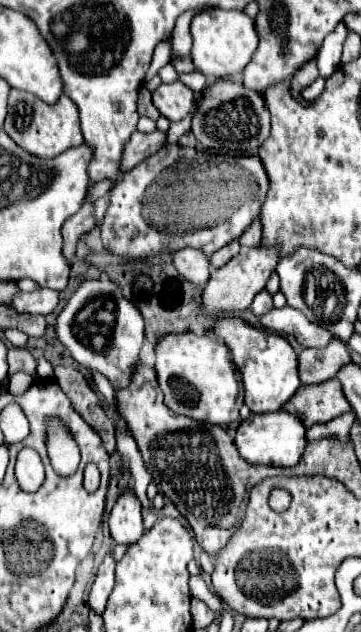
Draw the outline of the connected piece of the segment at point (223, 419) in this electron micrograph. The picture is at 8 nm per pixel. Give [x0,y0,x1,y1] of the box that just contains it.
[155,333,239,425]

